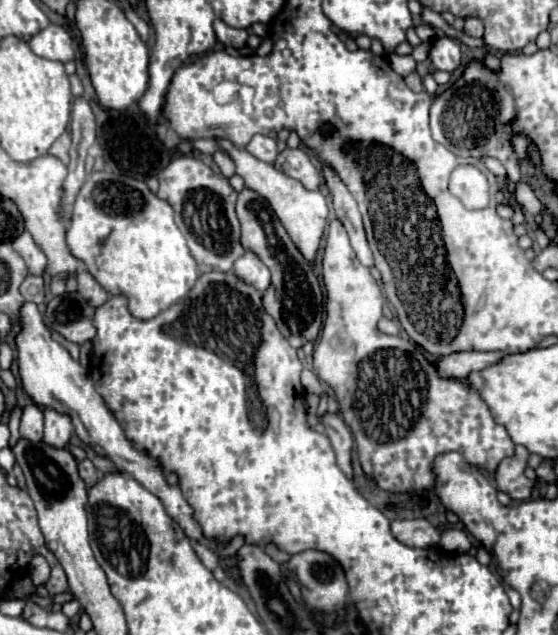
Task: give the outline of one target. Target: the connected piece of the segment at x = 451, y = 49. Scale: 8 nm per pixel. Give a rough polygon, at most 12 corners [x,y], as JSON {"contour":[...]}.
{"contour":[[434,38],[430,60],[434,68],[452,72],[460,66],[460,42]]}

